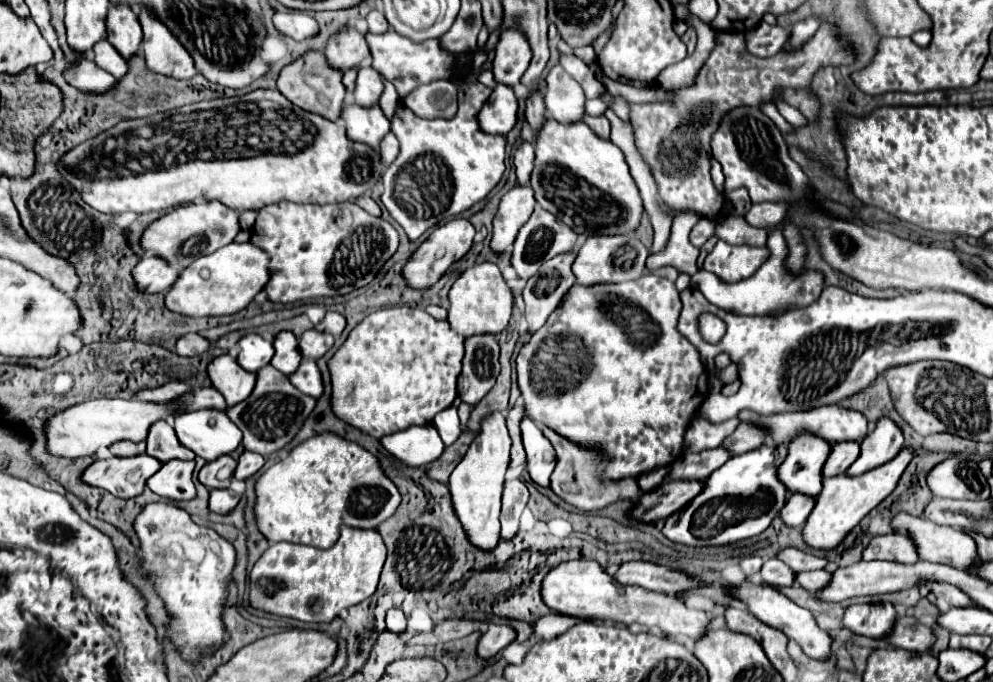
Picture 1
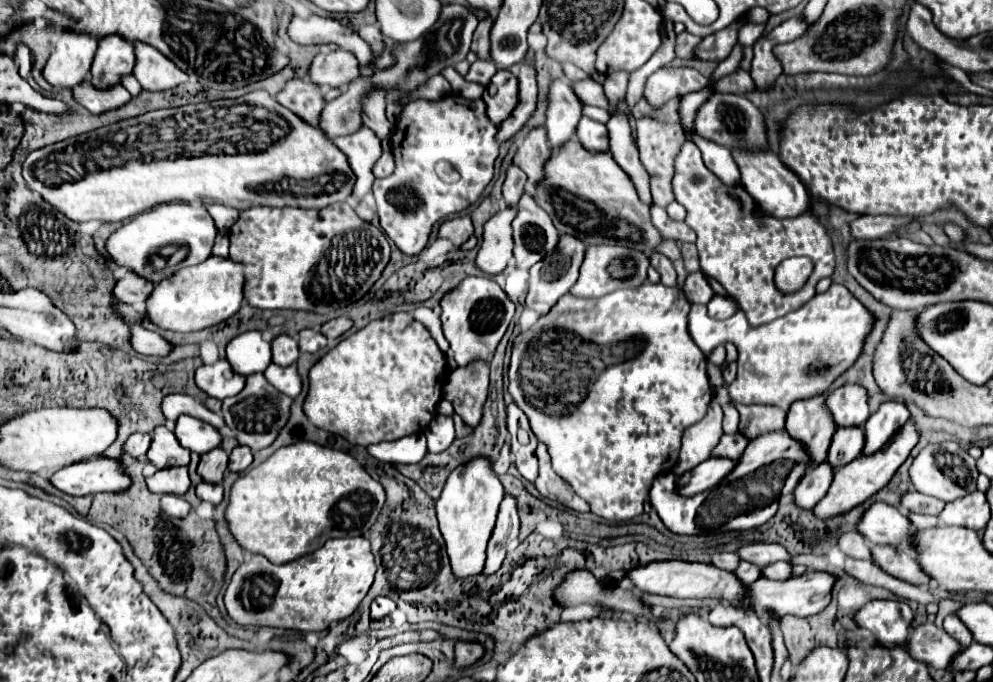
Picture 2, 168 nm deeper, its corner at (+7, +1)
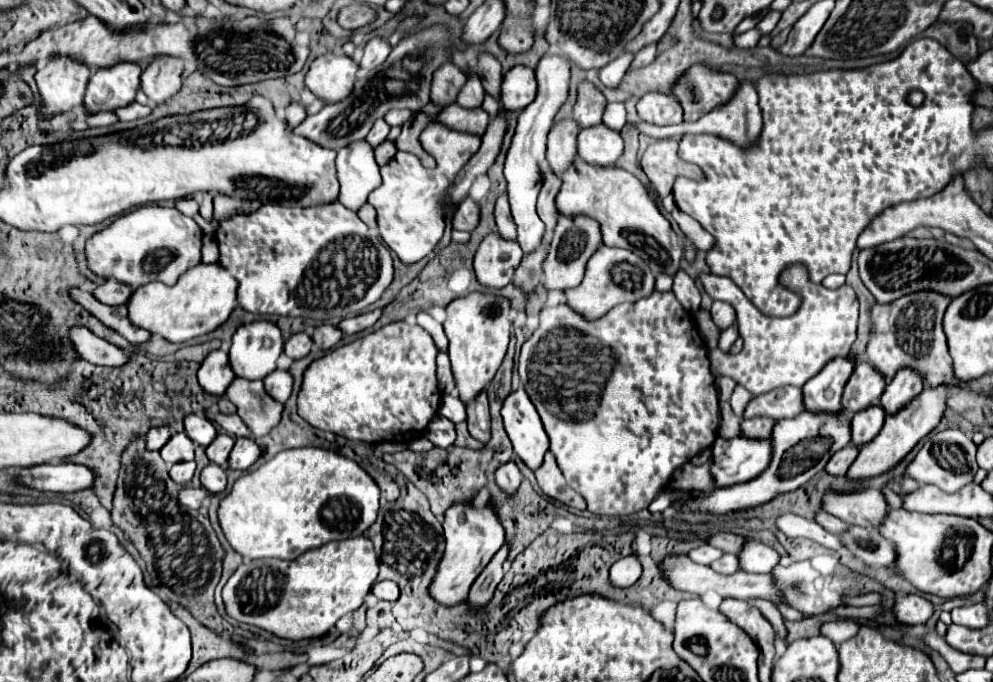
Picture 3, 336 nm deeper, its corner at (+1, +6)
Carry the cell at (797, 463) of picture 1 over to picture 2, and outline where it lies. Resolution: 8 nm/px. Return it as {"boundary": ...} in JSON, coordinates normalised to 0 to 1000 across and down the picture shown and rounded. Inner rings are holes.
{"boundary":[[[830,582],[802,588],[794,603],[792,632],[798,644],[806,647],[814,658],[814,670],[820,682],[832,676],[832,664],[842,629],[834,600],[830,597]]]}

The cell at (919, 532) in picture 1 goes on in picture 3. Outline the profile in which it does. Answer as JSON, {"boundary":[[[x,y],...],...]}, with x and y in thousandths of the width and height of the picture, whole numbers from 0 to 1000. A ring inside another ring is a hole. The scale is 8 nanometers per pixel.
{"boundary":[[[866,716],[856,721],[832,718],[828,727],[828,748],[868,774],[884,774],[892,757],[892,733],[882,716]]]}

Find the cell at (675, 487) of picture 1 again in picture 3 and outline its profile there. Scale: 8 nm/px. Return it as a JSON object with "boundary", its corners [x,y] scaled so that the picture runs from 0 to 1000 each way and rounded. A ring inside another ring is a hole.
{"boundary":[[[751,639],[737,645],[721,642],[721,648],[717,651],[717,666],[719,666],[717,677],[719,704],[723,713],[729,716],[765,698],[771,689],[771,680],[775,680],[777,651],[775,642],[771,645]]]}

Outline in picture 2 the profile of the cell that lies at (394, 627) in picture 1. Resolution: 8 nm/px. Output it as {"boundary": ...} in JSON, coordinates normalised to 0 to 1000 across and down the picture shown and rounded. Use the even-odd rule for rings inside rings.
{"boundary":[[[379,875],[375,881],[375,890],[373,890],[373,905],[377,911],[381,911],[381,908],[391,905],[397,893],[399,893],[399,884],[395,878],[391,878],[391,875]]]}

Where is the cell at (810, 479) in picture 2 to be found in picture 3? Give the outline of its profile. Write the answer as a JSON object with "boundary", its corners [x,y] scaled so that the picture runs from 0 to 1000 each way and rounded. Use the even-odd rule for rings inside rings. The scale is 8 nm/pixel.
{"boundary":[[[858,651],[848,657],[848,660],[844,660],[838,669],[838,674],[832,680],[832,692],[840,695],[840,698],[850,698],[854,692],[856,680],[862,674],[862,669],[864,669],[864,657],[860,657]]]}

